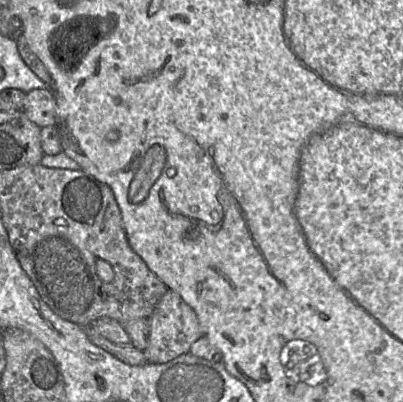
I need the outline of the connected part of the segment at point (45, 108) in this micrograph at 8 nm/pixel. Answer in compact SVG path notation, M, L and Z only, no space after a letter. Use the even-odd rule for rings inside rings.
M49 88L29 91L22 112L40 128L56 125L57 101L54 92Z

